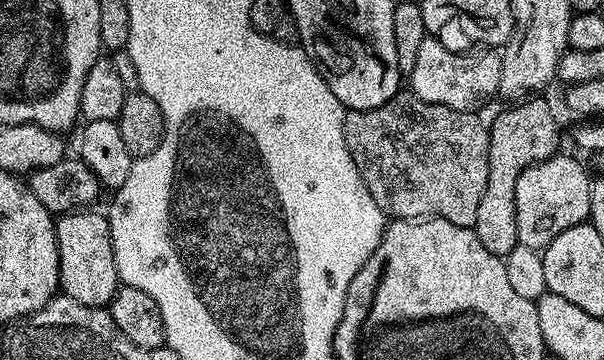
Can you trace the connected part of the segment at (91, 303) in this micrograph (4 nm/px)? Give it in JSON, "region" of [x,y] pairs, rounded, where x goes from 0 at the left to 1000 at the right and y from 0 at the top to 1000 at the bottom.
{"region":[[[157,592],[119,594],[91,619],[86,653],[93,692],[93,800],[91,814],[106,836],[129,856],[172,861],[194,811],[192,747],[185,742],[185,703],[179,675],[179,631],[171,603],[159,606]]]}

